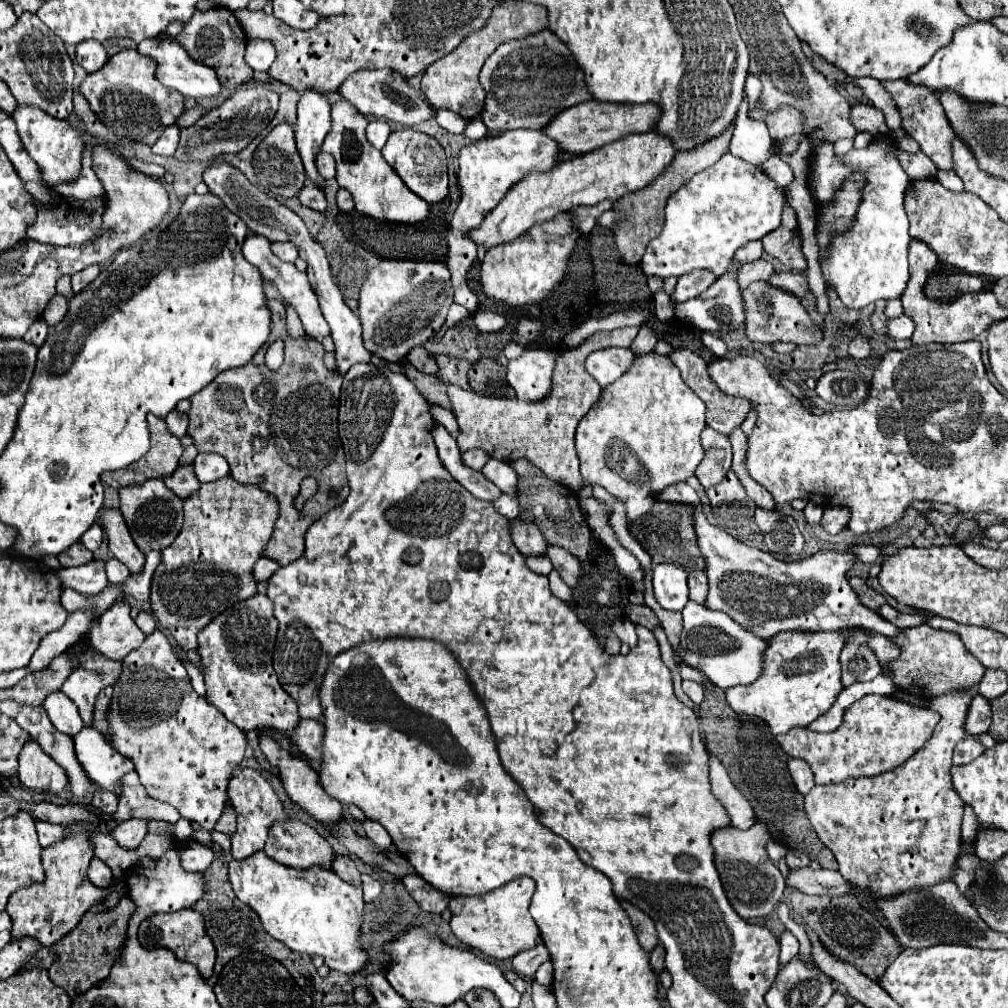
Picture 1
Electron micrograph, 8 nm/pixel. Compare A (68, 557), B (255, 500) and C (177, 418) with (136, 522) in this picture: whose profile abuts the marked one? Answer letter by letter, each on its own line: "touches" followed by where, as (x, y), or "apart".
A: apart
B: touches (179, 530)
C: apart

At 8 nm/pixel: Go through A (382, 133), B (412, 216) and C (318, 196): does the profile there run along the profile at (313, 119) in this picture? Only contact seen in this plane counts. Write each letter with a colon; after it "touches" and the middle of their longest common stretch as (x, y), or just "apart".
A: apart
B: touches (329, 128)
C: touches (315, 183)

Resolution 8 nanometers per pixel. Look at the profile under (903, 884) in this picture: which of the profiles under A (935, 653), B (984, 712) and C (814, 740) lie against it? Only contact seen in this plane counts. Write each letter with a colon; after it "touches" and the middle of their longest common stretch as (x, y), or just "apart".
A: touches (952, 691)
B: touches (965, 715)
C: touches (896, 765)

